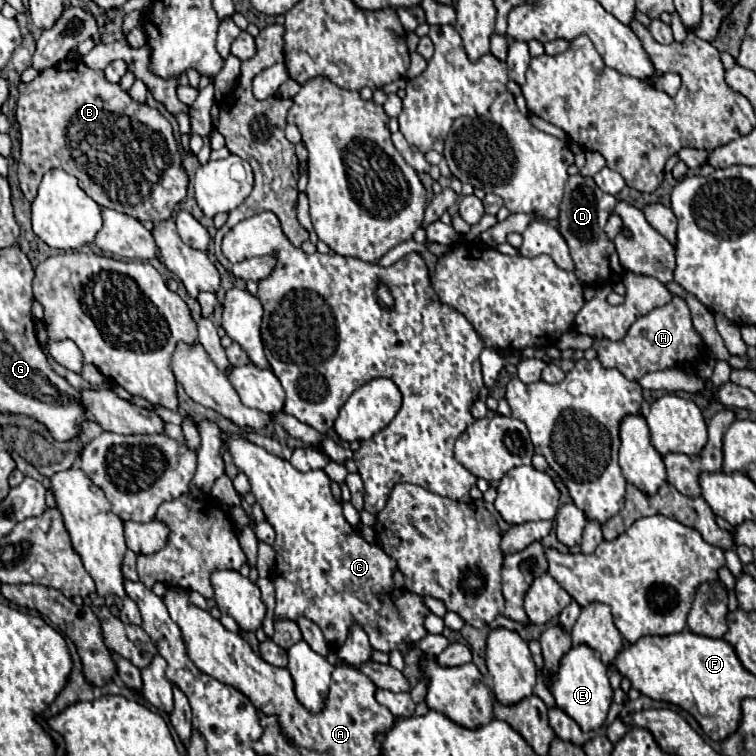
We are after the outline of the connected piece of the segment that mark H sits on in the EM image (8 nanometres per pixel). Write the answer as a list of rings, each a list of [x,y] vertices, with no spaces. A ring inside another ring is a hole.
[[[678,296],[672,298],[666,306],[652,310],[646,316],[640,316],[626,332],[622,340],[606,340],[594,336],[592,348],[596,350],[596,358],[604,368],[614,368],[622,372],[628,380],[640,380],[648,372],[674,368],[684,362],[698,362],[704,358],[704,342],[700,334],[694,330],[690,320],[690,310],[686,302]]]

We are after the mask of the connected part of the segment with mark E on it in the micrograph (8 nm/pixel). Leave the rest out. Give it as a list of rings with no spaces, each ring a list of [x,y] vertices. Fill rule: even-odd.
[[[586,646],[572,648],[560,662],[560,670],[552,678],[552,694],[560,710],[564,710],[570,718],[578,722],[584,732],[598,730],[610,710],[612,704],[612,688],[608,682],[608,668],[598,660],[598,652]]]

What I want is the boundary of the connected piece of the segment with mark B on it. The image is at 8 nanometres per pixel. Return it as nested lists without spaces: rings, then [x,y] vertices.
[[[62,60],[62,64],[56,64],[54,68],[42,70],[32,82],[28,82],[28,84],[20,82],[20,84],[18,84],[18,92],[20,92],[20,96],[18,96],[18,106],[16,106],[16,122],[18,122],[20,134],[22,134],[22,136],[20,136],[22,156],[20,156],[20,162],[18,162],[18,180],[20,180],[20,190],[22,190],[22,194],[26,196],[26,200],[32,202],[32,200],[36,198],[38,182],[40,182],[42,176],[44,176],[48,170],[52,170],[52,168],[60,168],[60,170],[76,176],[80,188],[82,188],[98,206],[110,208],[110,210],[116,210],[116,212],[124,212],[124,214],[128,214],[128,216],[132,216],[132,218],[136,218],[136,220],[140,220],[140,222],[154,222],[154,224],[158,224],[158,222],[162,222],[162,220],[168,220],[168,218],[172,216],[174,208],[184,200],[186,190],[188,190],[188,176],[186,176],[184,168],[180,166],[182,154],[180,154],[180,148],[178,148],[178,144],[176,144],[176,140],[174,140],[174,136],[172,136],[172,126],[170,126],[170,122],[168,122],[158,110],[154,110],[154,108],[150,108],[150,106],[146,106],[146,104],[134,102],[134,124],[132,124],[132,116],[130,116],[130,114],[132,114],[132,110],[130,110],[132,98],[130,98],[128,92],[124,92],[118,84],[108,82],[100,70],[86,68],[86,64],[84,64],[82,60]]]

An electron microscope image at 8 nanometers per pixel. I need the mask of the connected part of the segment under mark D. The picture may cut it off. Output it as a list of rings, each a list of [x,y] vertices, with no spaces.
[[[574,174],[566,182],[564,200],[560,204],[560,234],[564,236],[566,244],[570,246],[572,260],[576,264],[576,276],[582,284],[590,284],[594,288],[602,284],[616,284],[626,276],[626,270],[618,262],[618,254],[614,244],[604,234],[604,224],[608,216],[614,212],[616,198],[612,194],[602,192],[592,176]]]

